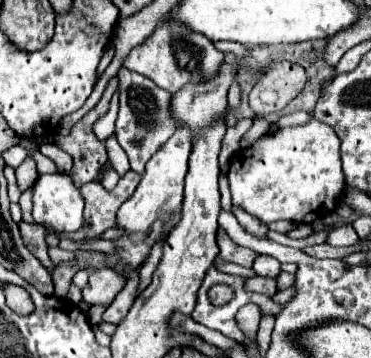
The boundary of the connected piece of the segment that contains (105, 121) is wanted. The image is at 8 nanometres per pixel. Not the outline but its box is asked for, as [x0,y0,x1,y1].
[94,90,119,140]

